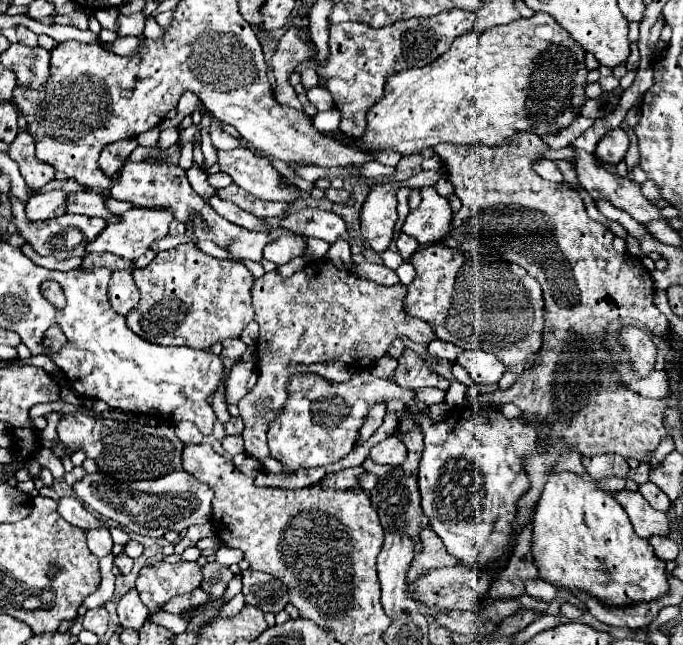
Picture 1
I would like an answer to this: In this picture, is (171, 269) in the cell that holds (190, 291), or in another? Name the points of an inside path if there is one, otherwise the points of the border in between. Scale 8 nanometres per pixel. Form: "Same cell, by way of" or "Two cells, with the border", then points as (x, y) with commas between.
Same cell, by way of (180, 279)

